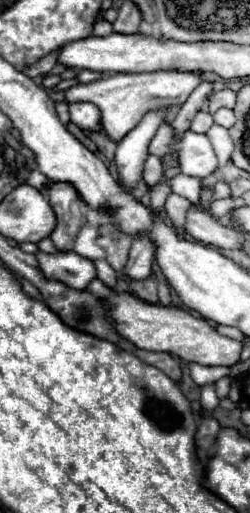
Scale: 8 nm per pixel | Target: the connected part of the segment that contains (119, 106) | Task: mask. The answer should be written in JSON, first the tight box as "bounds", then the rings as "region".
{"bounds":[65,71,201,143],"region":[[[155,71],[155,73],[113,73],[105,79],[73,85],[65,91],[65,99],[69,103],[75,101],[91,101],[101,109],[101,125],[105,135],[119,143],[139,121],[141,117],[157,107],[183,105],[193,93],[193,89],[201,83],[199,73],[179,73],[179,71]]]}

